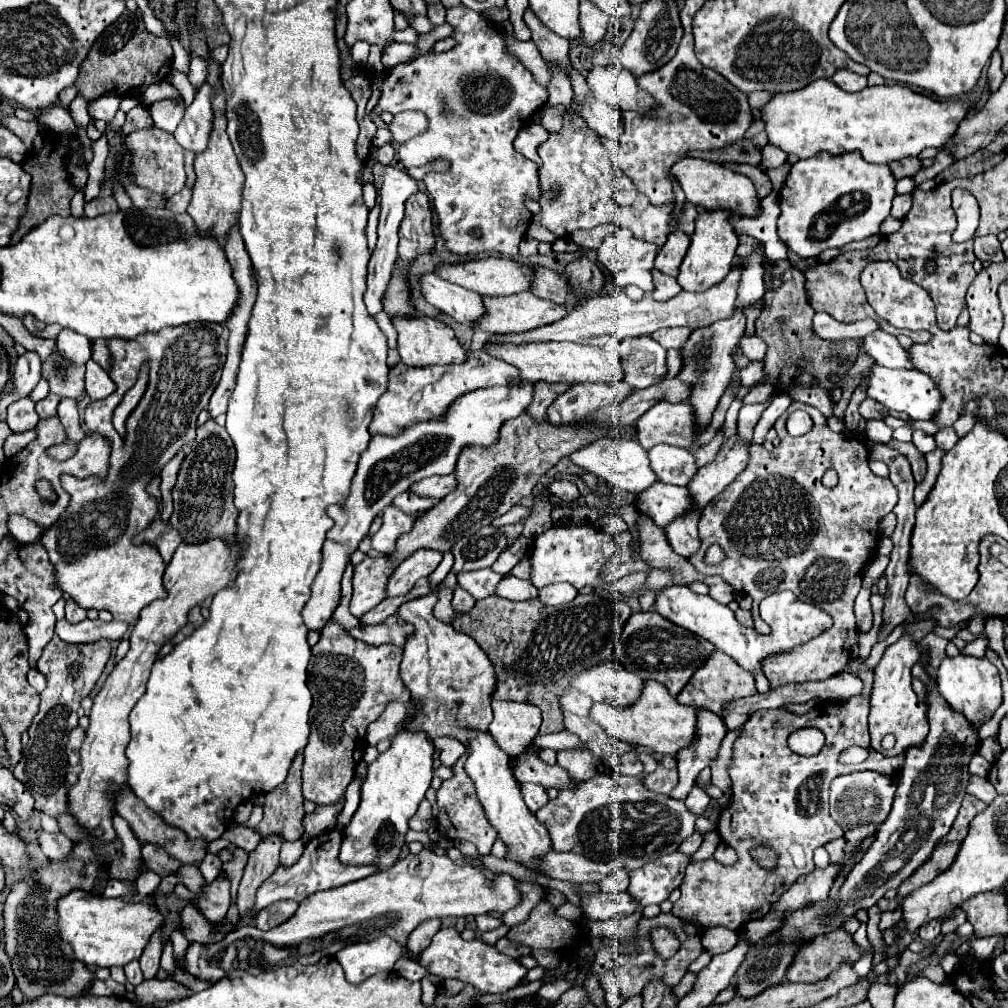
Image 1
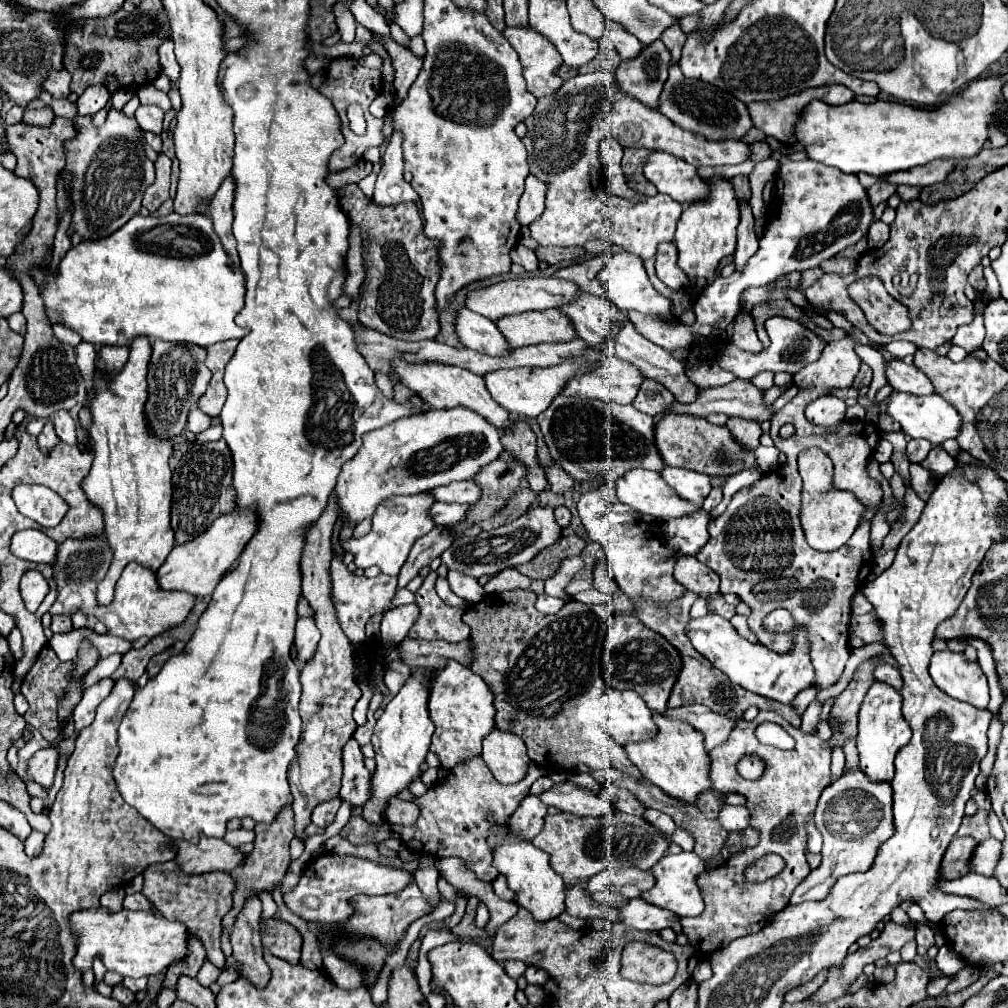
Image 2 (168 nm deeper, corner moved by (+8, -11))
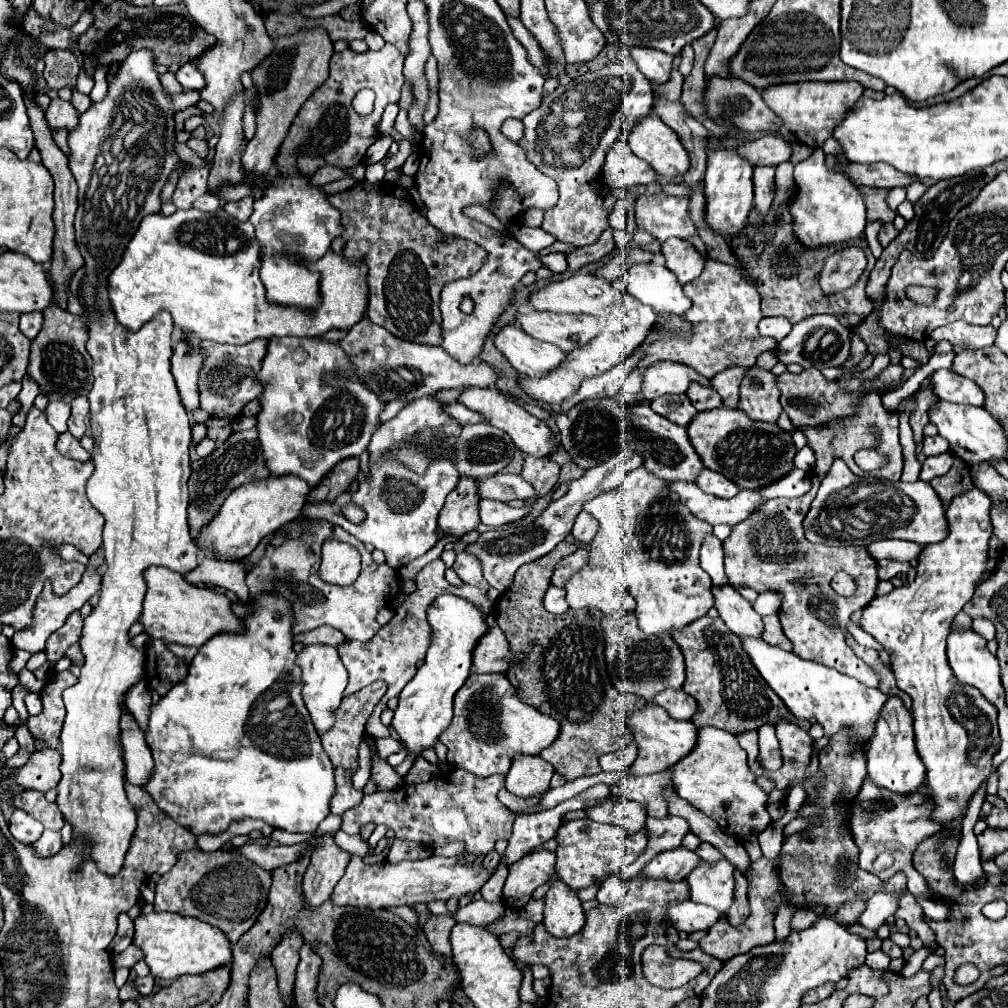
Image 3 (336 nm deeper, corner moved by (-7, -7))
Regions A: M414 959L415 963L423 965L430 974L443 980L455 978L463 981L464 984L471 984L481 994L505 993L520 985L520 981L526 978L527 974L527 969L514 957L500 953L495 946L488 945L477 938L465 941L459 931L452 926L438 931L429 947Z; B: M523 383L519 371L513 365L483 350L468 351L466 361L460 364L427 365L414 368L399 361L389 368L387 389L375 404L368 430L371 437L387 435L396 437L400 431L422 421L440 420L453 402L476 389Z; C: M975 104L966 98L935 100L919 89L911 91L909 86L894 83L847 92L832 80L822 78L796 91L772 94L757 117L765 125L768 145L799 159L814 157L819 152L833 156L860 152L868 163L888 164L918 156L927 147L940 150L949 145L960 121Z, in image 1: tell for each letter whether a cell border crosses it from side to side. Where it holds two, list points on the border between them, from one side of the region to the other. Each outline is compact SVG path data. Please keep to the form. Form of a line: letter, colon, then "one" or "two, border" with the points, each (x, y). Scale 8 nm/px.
A: one
B: one
C: one

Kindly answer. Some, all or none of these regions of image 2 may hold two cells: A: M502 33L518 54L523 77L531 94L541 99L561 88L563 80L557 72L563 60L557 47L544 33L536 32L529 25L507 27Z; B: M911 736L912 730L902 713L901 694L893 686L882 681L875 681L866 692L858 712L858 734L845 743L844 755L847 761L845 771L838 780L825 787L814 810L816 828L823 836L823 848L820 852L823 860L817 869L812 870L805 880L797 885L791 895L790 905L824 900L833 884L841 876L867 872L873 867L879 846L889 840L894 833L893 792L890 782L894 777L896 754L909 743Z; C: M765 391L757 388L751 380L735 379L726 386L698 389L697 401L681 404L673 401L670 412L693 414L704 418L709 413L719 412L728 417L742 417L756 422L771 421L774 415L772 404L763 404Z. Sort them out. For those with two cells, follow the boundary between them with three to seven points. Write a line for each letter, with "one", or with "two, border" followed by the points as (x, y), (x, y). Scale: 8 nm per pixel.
A: one
B: two, border (855, 738), (854, 742), (859, 768), (872, 781), (889, 782)
C: one

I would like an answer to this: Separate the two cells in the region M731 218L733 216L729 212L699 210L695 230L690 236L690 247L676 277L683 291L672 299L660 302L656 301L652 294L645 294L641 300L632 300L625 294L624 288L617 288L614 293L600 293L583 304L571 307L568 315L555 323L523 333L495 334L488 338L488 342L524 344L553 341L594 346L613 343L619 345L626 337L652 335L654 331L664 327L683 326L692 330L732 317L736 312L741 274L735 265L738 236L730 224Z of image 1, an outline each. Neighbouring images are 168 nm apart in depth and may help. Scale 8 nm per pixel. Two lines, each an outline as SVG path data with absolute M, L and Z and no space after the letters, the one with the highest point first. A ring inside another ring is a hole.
M701 211L696 218L695 230L690 236L690 247L681 262L677 283L687 292L700 292L710 289L725 279L735 266L738 236L730 220L733 218L729 212Z
M738 266L726 275L725 279L710 289L700 292L680 291L672 299L665 302L656 301L652 294L645 294L641 300L632 300L625 293L624 288L615 289L614 293L600 293L589 298L583 304L575 305L569 309L568 315L538 329L531 331L508 334L492 335L488 342L506 342L510 344L524 344L534 341L572 342L582 345L619 345L623 339L629 336L652 335L657 329L664 327L683 326L689 329L698 329L706 325L712 325L721 319L728 319L736 312L738 289L741 274Z

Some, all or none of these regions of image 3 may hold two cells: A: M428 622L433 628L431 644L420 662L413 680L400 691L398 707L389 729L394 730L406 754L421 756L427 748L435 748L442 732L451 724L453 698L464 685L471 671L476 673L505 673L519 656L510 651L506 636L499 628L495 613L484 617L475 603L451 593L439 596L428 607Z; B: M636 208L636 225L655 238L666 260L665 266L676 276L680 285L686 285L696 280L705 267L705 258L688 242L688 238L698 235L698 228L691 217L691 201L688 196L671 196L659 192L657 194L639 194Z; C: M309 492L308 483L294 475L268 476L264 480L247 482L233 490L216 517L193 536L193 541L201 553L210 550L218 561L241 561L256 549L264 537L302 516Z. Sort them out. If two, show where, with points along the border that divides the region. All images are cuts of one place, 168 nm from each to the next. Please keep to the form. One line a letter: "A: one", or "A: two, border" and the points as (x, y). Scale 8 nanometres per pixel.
A: two, border (486, 618), (484, 620), (486, 630), (472, 646), (470, 656), (471, 670)
B: two, border (687, 239), (672, 236), (658, 244)
C: one

